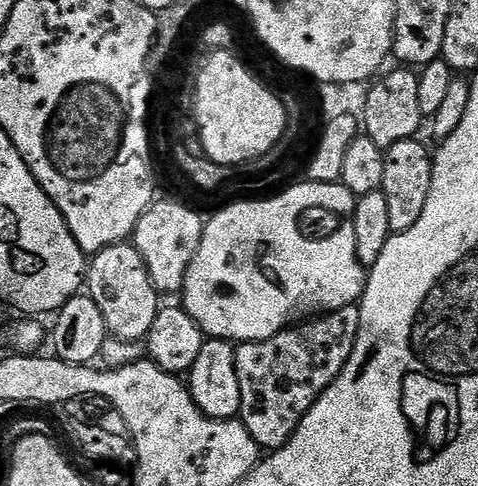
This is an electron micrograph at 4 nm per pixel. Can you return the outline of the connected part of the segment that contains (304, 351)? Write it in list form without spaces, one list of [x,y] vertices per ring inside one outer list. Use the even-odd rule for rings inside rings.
[[[356,305],[343,307],[304,322],[269,339],[244,341],[236,347],[238,389],[242,389],[238,418],[268,453],[290,441],[317,397],[340,375],[360,332],[360,309]]]

